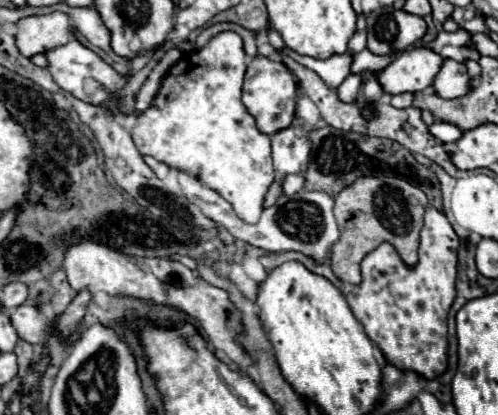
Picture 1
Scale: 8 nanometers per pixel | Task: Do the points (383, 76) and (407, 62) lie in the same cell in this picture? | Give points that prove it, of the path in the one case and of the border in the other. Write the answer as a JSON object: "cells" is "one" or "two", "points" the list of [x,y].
{"cells":"one","points":[[395,68]]}

